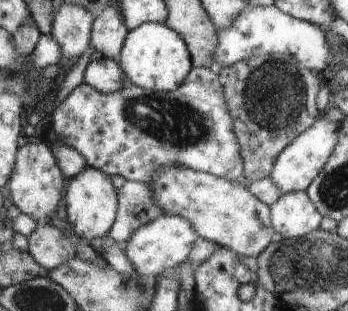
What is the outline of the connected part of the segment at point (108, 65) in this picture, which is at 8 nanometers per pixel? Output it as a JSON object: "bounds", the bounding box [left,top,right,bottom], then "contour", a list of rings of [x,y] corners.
{"bounds":[83,57,125,95],"contour":[[[102,57],[88,63],[83,80],[98,92],[107,95],[123,87],[122,78],[124,77],[125,74],[116,61]]]}

